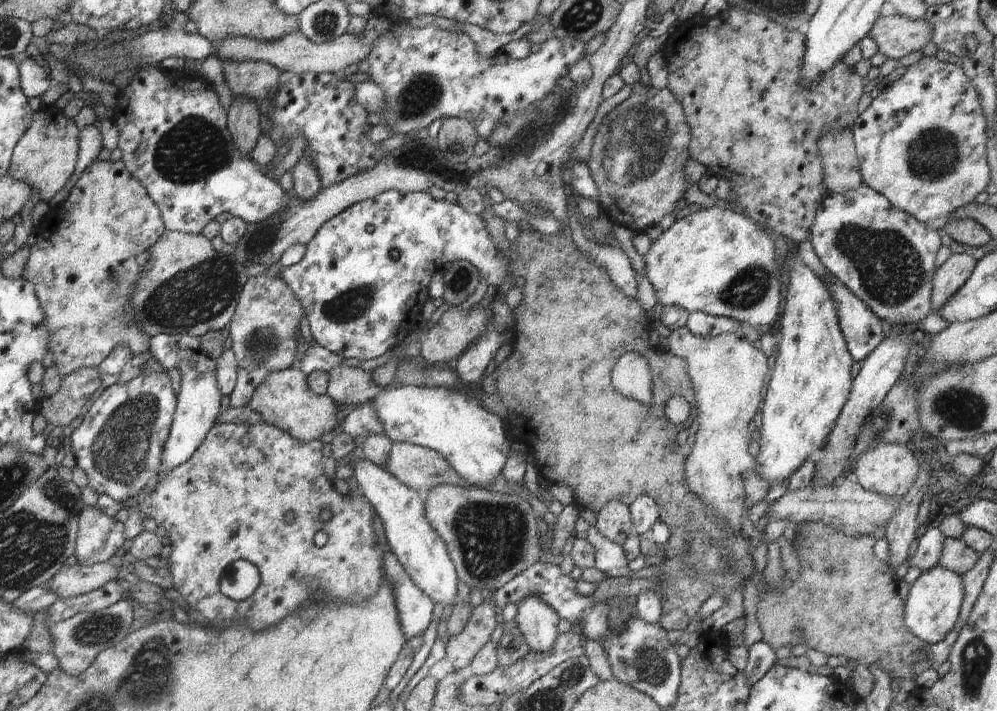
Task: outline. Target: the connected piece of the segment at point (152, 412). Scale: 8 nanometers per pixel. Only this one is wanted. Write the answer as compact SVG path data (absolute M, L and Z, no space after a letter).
M164 369L99 392L74 426L70 445L65 448L74 454L76 465L85 472L87 486L98 495L106 494L124 503L154 483L176 406L177 396Z

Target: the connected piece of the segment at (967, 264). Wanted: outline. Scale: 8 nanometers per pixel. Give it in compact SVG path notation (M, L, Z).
M952 254L932 278L931 304L933 310L940 310L972 275L977 260L970 254Z

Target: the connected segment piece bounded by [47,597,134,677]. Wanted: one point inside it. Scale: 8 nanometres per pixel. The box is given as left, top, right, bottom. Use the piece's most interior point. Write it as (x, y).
(76, 642)

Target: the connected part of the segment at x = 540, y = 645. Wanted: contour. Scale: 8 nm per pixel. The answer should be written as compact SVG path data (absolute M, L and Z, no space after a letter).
M526 596L518 605L515 621L532 652L546 654L554 648L556 638L559 638L557 625L560 618L544 600Z

